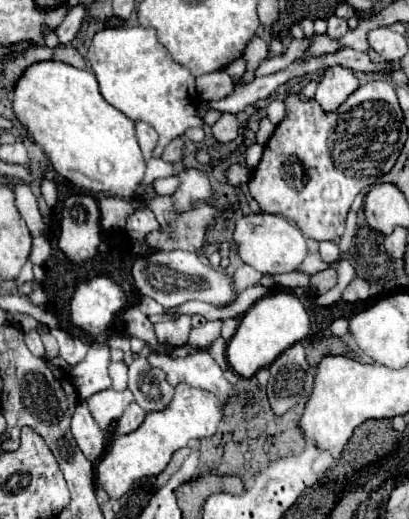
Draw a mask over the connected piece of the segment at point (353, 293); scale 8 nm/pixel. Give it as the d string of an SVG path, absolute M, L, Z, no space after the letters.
M353 279L351 285L345 289L343 293L343 299L349 301L349 303L357 303L357 301L367 301L371 297L371 289L369 289L369 283L365 279Z

